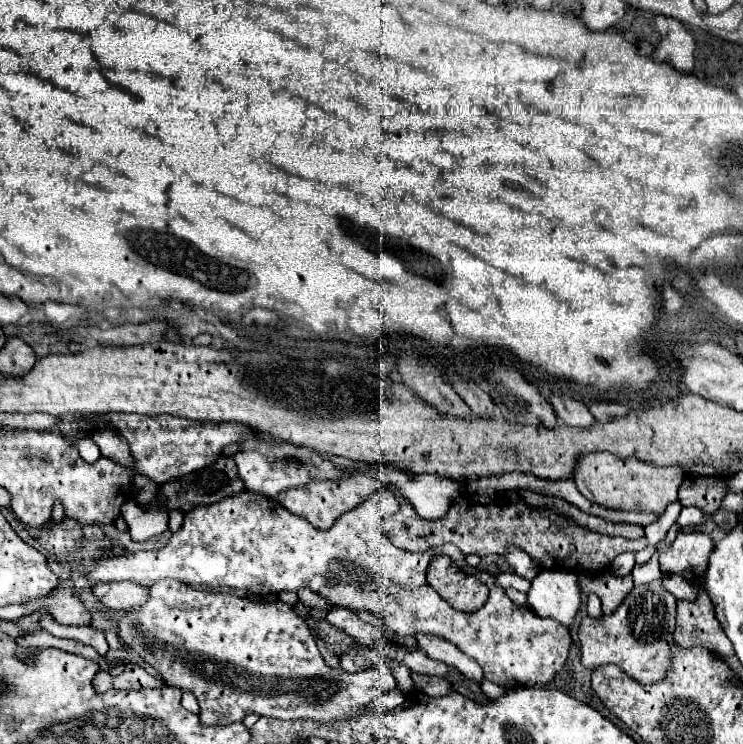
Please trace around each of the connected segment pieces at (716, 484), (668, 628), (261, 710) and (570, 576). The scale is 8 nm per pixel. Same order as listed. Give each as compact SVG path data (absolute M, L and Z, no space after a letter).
M688 476L680 488L678 502L682 506L696 506L714 514L726 496L726 480L722 478L698 478Z
M660 582L634 586L610 616L602 616L600 620L592 620L588 616L582 618L582 624L578 628L582 666L594 670L602 664L618 664L640 684L662 680L664 672L670 668L670 646L674 644L674 614L676 598Z
M160 580L150 586L148 602L140 606L138 612L132 610L124 616L118 622L118 628L118 636L130 652L154 666L164 676L166 684L190 690L196 696L200 704L198 716L206 726L242 722L250 712L280 720L314 720L334 724L358 718L380 694L396 688L396 680L388 664L354 674L330 668L324 662L308 624L282 600L256 604L234 594L200 592L178 580Z
M540 570L538 576L532 580L532 588L528 590L528 606L542 618L554 618L564 626L570 626L580 608L580 590L576 582L578 578L574 572Z

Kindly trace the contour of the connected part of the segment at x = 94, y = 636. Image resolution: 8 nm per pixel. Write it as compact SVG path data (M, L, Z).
M44 616L42 618L42 628L48 630L50 634L58 636L58 638L72 638L72 640L80 640L88 646L92 646L100 656L104 656L108 652L108 642L104 638L102 630L96 630L92 626L62 626L58 624L54 618Z

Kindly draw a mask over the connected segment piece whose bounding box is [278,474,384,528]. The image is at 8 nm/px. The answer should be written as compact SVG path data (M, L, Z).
M352 474L350 478L344 478L340 482L312 482L312 484L306 484L306 486L290 488L290 490L280 494L278 502L286 510L302 516L304 520L308 520L316 528L330 528L338 520L338 516L342 516L342 514L354 510L356 506L360 506L362 502L366 502L382 486L384 484L382 484L380 478Z

